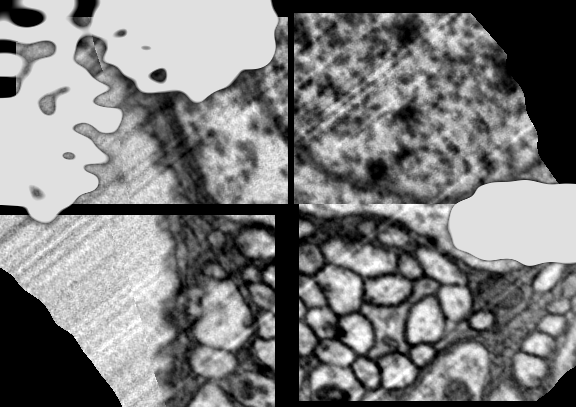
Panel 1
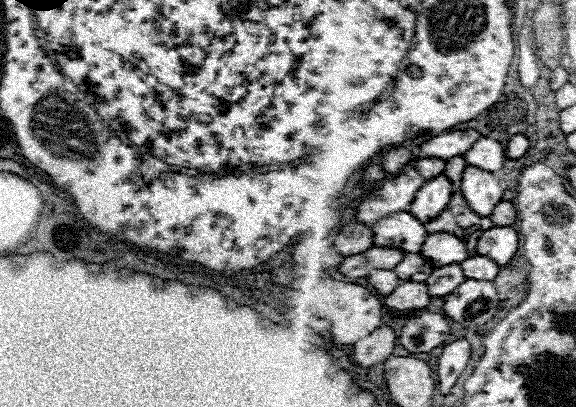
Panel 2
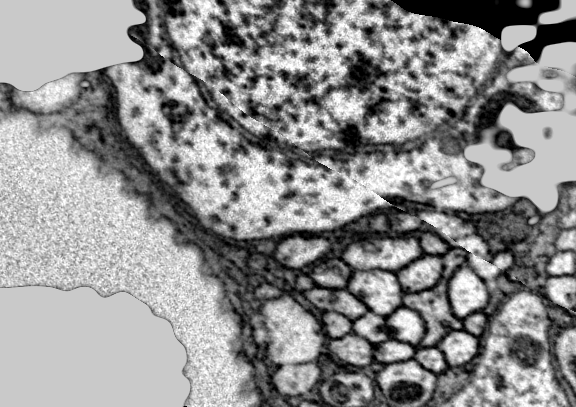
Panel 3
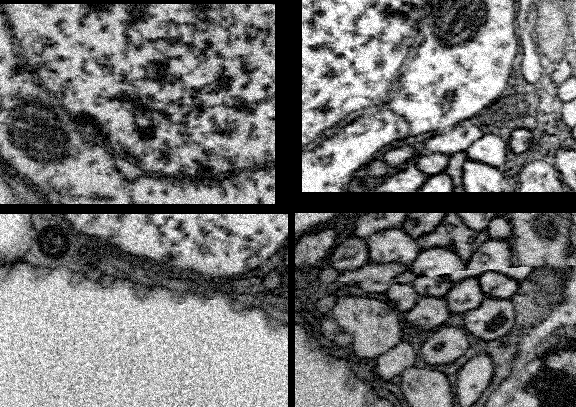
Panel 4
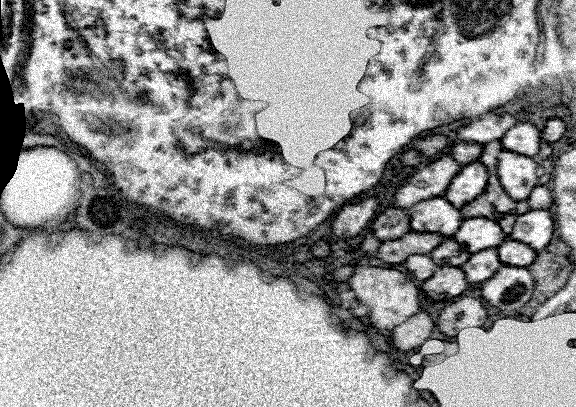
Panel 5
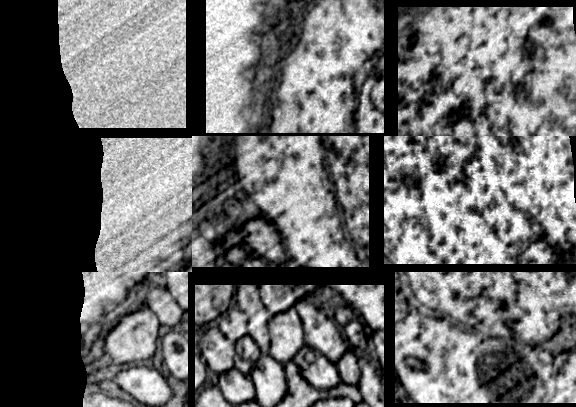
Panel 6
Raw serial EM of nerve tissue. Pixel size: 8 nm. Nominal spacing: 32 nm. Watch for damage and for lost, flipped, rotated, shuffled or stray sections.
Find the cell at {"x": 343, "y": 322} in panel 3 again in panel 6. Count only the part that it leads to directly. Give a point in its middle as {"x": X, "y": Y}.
{"x": 234, "y": 326}

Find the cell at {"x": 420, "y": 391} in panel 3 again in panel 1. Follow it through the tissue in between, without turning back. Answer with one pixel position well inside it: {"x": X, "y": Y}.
{"x": 336, "y": 390}

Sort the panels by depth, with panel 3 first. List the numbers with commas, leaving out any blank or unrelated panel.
3, 1, 2, 5, 4, 6

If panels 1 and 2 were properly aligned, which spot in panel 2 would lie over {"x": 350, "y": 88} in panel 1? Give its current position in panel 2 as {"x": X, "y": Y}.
{"x": 240, "y": 88}

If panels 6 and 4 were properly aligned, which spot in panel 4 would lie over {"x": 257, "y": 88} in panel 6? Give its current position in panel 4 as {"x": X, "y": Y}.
{"x": 152, "y": 283}

